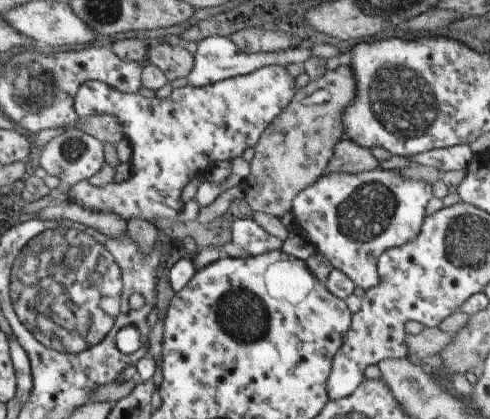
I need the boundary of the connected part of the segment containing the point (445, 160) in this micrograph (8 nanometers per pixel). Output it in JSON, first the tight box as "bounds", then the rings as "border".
{"bounds":[409,144,474,173],"border":[[[457,144],[448,148],[437,148],[409,158],[414,163],[437,167],[442,173],[466,169],[474,153],[470,144]]]}

